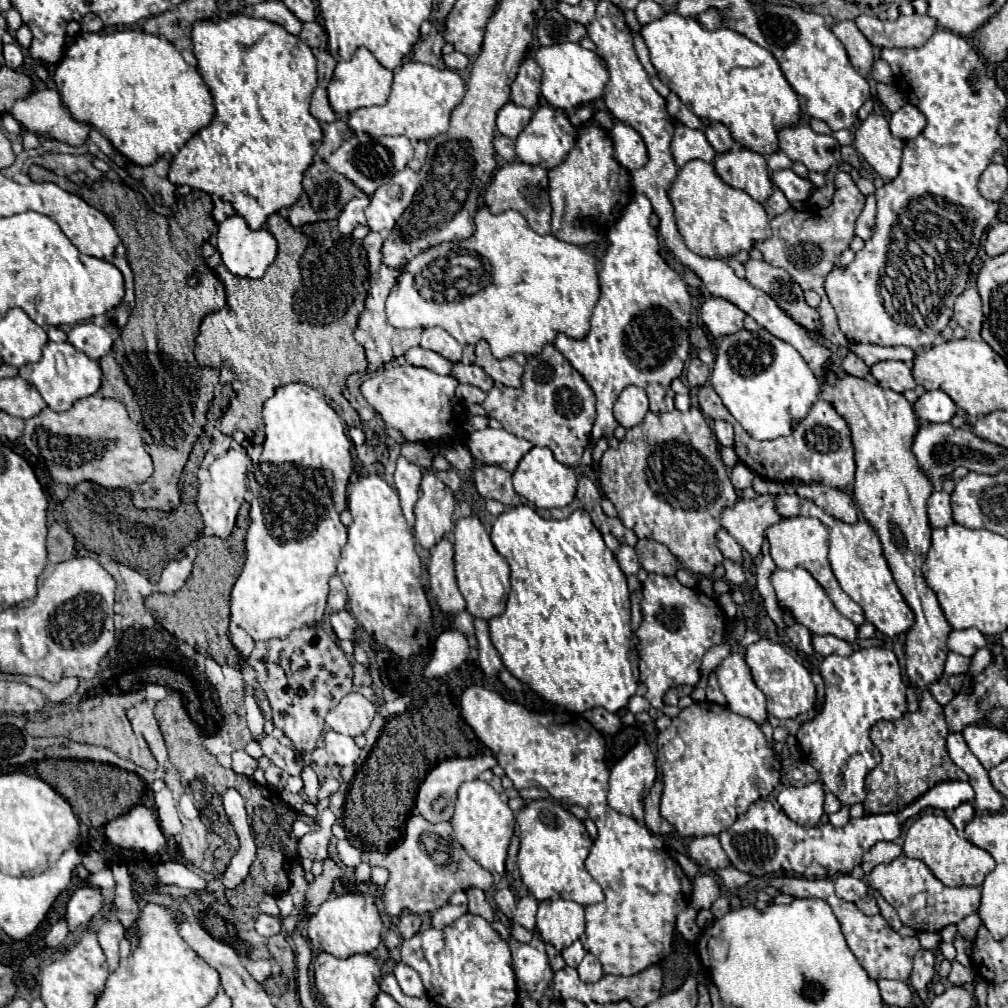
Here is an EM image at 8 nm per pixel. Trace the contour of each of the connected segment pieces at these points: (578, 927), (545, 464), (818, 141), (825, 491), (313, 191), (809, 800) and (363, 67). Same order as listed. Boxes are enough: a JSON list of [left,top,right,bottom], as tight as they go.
[[537,898,585,950],[513,448,577,510],[779,124,841,172],[781,482,859,524],[303,162,365,220],[777,782,825,826],[327,48,393,116]]

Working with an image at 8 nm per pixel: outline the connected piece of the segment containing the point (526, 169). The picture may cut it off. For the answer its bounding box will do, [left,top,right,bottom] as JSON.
[485,162,551,234]

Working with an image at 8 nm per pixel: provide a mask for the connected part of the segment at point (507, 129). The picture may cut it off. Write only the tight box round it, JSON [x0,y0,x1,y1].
[497,102,533,138]

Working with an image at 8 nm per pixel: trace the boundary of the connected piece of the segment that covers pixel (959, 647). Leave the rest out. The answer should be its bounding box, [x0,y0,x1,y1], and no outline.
[947,628,985,658]

